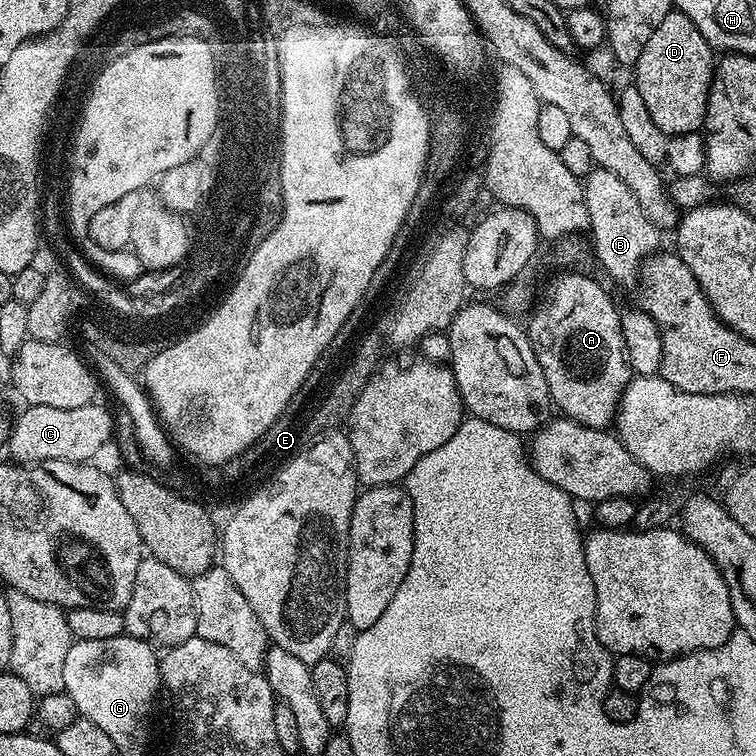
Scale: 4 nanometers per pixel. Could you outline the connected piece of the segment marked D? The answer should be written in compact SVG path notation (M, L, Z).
M675 10L668 12L666 18L662 18L662 23L658 25L658 30L650 34L634 66L636 72L634 87L638 90L638 94L642 94L646 102L646 110L650 110L650 118L654 118L654 126L658 126L658 130L662 130L668 137L687 132L700 132L706 118L708 91L712 89L713 71L714 49L706 42L706 38L702 38L698 26L694 26L694 22L686 18L686 14Z

